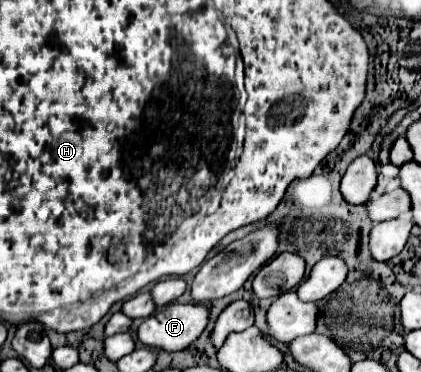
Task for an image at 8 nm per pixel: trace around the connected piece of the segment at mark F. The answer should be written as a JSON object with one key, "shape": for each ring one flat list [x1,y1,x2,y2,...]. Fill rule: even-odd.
{"shape":[[172,302,138,326,138,342,152,350,180,352,188,348,206,328,208,310,202,304]]}

